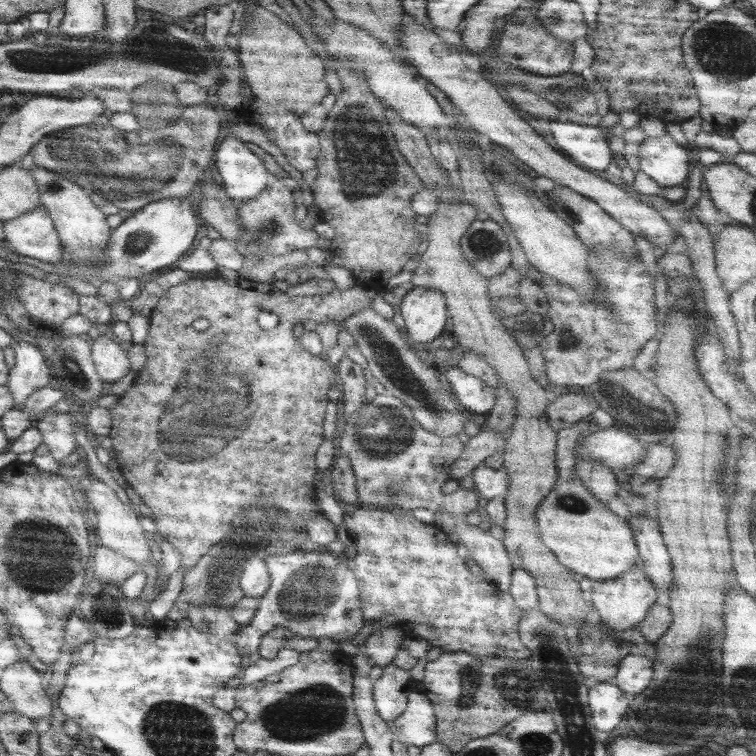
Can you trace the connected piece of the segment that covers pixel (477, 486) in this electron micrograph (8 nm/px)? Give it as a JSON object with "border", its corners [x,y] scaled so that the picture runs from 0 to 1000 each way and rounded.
{"border":[[[635,614],[626,622],[627,648],[630,653],[648,663],[656,656],[669,656],[672,646],[671,624],[663,618],[652,620]]]}

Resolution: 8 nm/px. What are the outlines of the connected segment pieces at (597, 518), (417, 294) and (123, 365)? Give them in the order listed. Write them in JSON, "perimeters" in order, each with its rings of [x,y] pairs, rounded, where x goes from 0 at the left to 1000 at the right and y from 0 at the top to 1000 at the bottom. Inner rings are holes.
{"perimeters":[[[[735,638],[708,675],[716,716],[735,734],[743,749],[771,763],[806,769],[845,749],[844,726],[829,684],[813,681],[767,638]]],[[[548,380],[529,397],[528,413],[536,426],[534,440],[552,460],[570,454],[594,434],[591,405],[579,384]]],[[[142,438],[120,451],[120,474],[130,497],[142,509],[159,503],[172,491],[168,464]]]]}

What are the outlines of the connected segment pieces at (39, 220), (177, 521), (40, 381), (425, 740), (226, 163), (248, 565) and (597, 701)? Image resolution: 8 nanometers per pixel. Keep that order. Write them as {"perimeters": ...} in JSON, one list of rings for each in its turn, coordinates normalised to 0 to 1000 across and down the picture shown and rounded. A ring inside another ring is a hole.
{"perimeters":[[[[53,274],[21,290],[5,292],[1,299],[5,319],[22,337],[71,351],[82,345],[85,333],[77,307],[63,280]]],[[[292,362],[290,368],[261,366],[228,378],[209,396],[209,402],[198,414],[196,442],[189,454],[193,481],[180,492],[173,513],[159,522],[153,537],[144,542],[148,557],[144,578],[159,614],[159,624],[164,627],[169,643],[201,675],[208,705],[235,728],[237,753],[243,754],[243,759],[279,722],[288,720],[304,704],[310,683],[341,661],[360,664],[360,671],[368,672],[365,677],[381,683],[394,701],[394,709],[389,709],[389,714],[397,717],[394,722],[405,717],[406,693],[419,685],[419,680],[429,681],[418,667],[419,656],[415,653],[418,643],[414,638],[419,619],[415,616],[415,601],[427,583],[426,561],[437,532],[431,521],[438,515],[438,505],[447,501],[444,488],[431,474],[414,471],[399,462],[392,451],[388,434],[394,426],[401,430],[405,422],[421,427],[455,425],[478,407],[488,405],[495,392],[501,389],[497,382],[476,376],[462,384],[444,384],[426,392],[384,394],[373,385],[331,384],[331,373],[315,370],[307,362]],[[345,413],[365,415],[368,430],[356,437],[347,435],[340,427]],[[270,474],[272,505],[265,503],[259,511],[259,476],[262,489],[270,489]]],[[[34,444],[25,447],[21,458],[16,459],[21,470],[21,479],[19,485],[13,488],[12,504],[7,508],[8,513],[17,521],[21,534],[34,532],[36,526],[42,524],[45,517],[56,512],[65,511],[63,504],[70,499],[65,478],[56,468],[56,464],[42,455]]],[[[542,914],[536,942],[524,952],[526,980],[540,987],[553,987],[558,991],[577,978],[577,939],[562,918]]],[[[296,177],[286,197],[284,224],[294,233],[294,246],[299,257],[316,271],[320,266],[328,266],[340,261],[358,239],[358,230],[349,221],[349,214],[325,193],[312,177]]],[[[336,734],[325,739],[316,774],[325,790],[344,791],[357,775],[357,761],[348,735]]],[[[810,901],[780,903],[776,926],[780,931],[786,963],[794,968],[810,968],[831,939],[827,915]]]]}

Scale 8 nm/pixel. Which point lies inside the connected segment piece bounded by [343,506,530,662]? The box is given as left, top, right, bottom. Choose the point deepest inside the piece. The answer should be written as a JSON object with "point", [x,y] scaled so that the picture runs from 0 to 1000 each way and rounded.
{"point":[536,751]}

